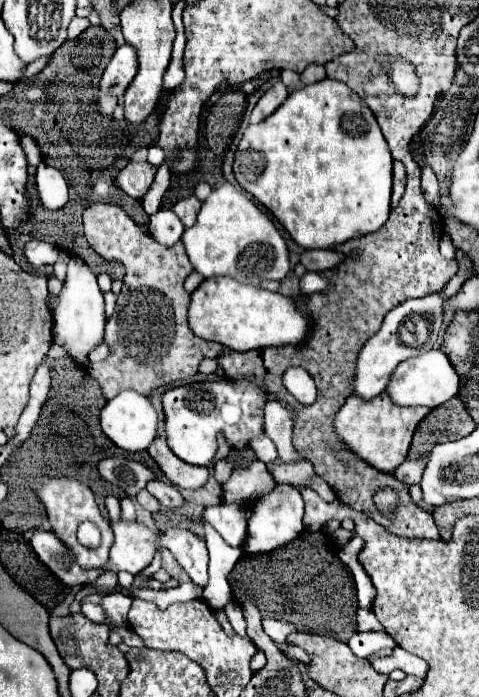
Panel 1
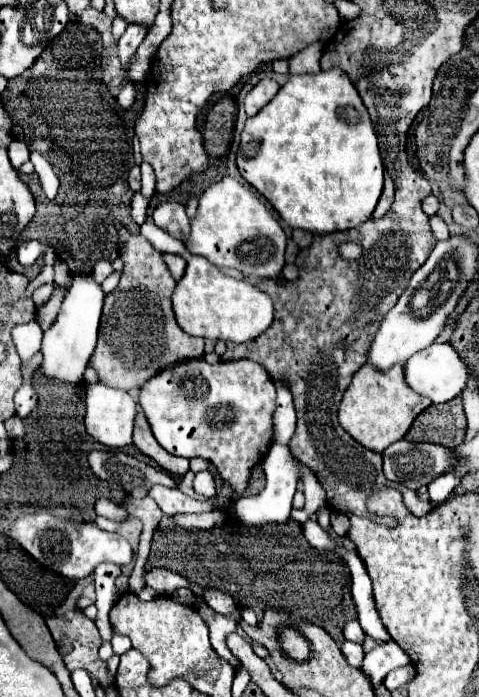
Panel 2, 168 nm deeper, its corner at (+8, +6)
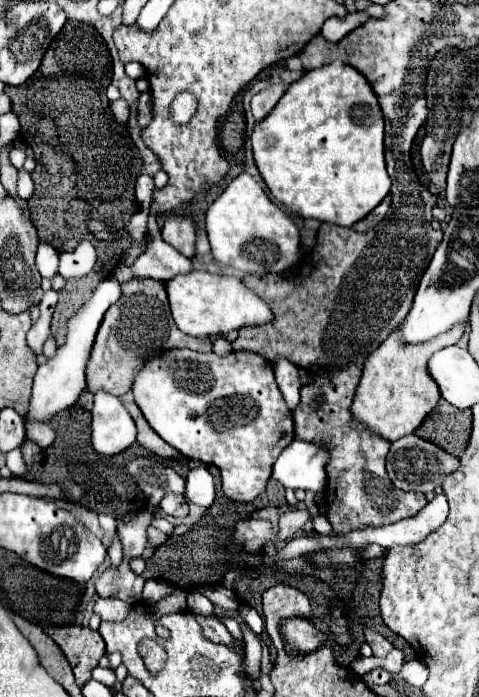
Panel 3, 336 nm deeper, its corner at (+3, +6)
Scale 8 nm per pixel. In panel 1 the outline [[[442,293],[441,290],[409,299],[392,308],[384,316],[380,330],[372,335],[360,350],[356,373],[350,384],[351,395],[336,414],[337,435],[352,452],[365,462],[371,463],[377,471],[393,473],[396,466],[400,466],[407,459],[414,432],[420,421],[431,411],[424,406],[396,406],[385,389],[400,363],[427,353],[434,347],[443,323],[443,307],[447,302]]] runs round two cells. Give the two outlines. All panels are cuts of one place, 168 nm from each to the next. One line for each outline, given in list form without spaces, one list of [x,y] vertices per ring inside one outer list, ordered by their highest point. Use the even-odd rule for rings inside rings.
[[[443,291],[423,295],[420,298],[409,299],[392,308],[384,316],[380,330],[372,335],[360,350],[357,359],[356,373],[353,376],[351,394],[356,394],[363,400],[376,398],[385,392],[393,371],[400,363],[412,357],[420,356],[434,347],[442,327],[444,313],[443,307],[447,300],[442,297]]]
[[[383,392],[376,398],[363,400],[351,394],[336,414],[335,430],[348,448],[365,462],[371,463],[377,471],[393,473],[407,459],[411,441],[418,425],[431,409],[424,406],[396,406],[388,393]]]

